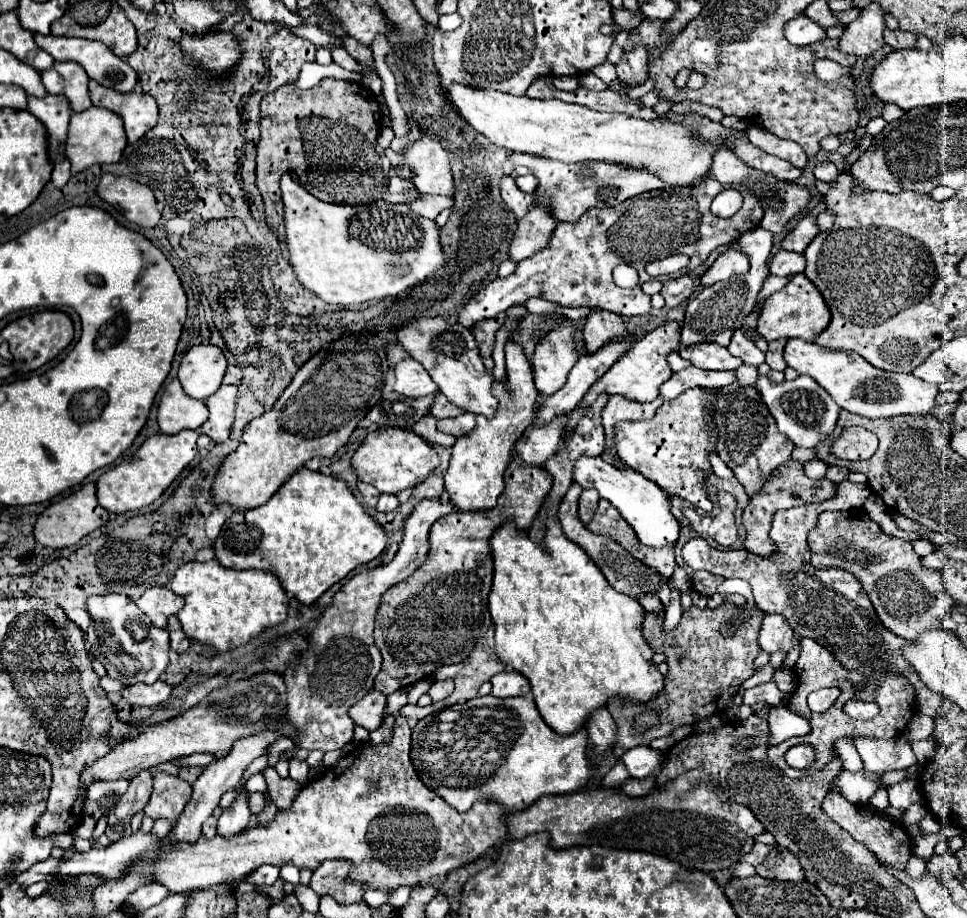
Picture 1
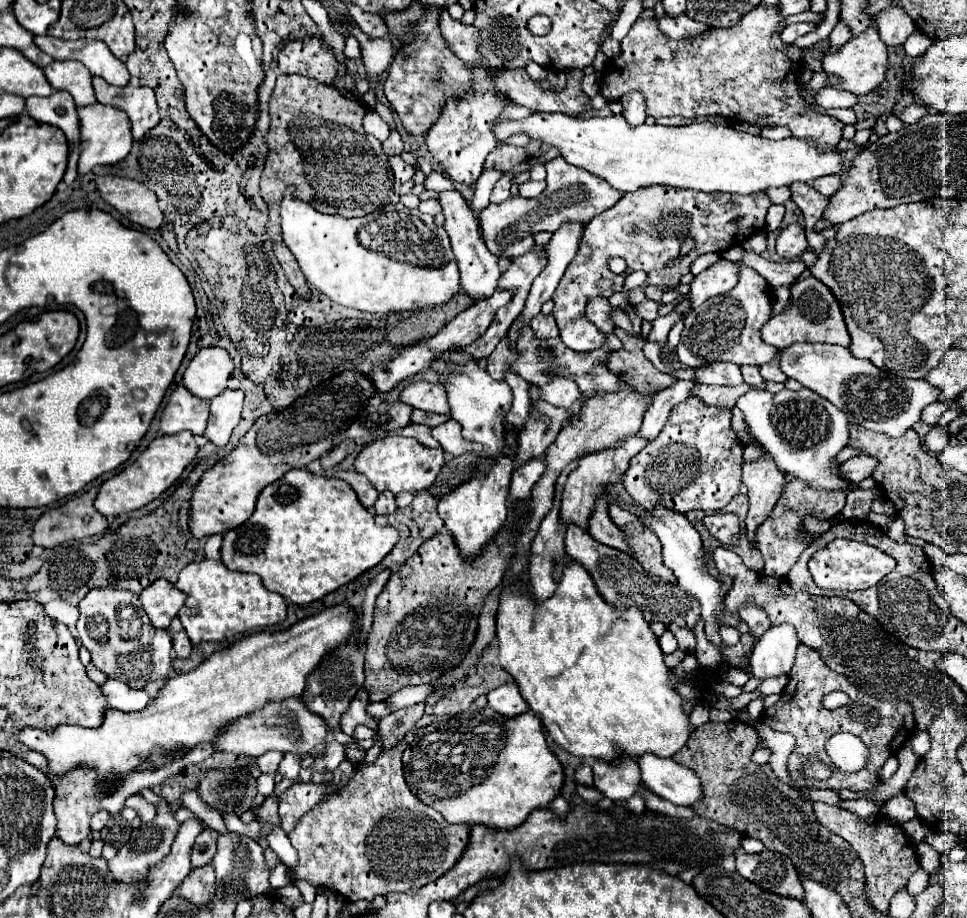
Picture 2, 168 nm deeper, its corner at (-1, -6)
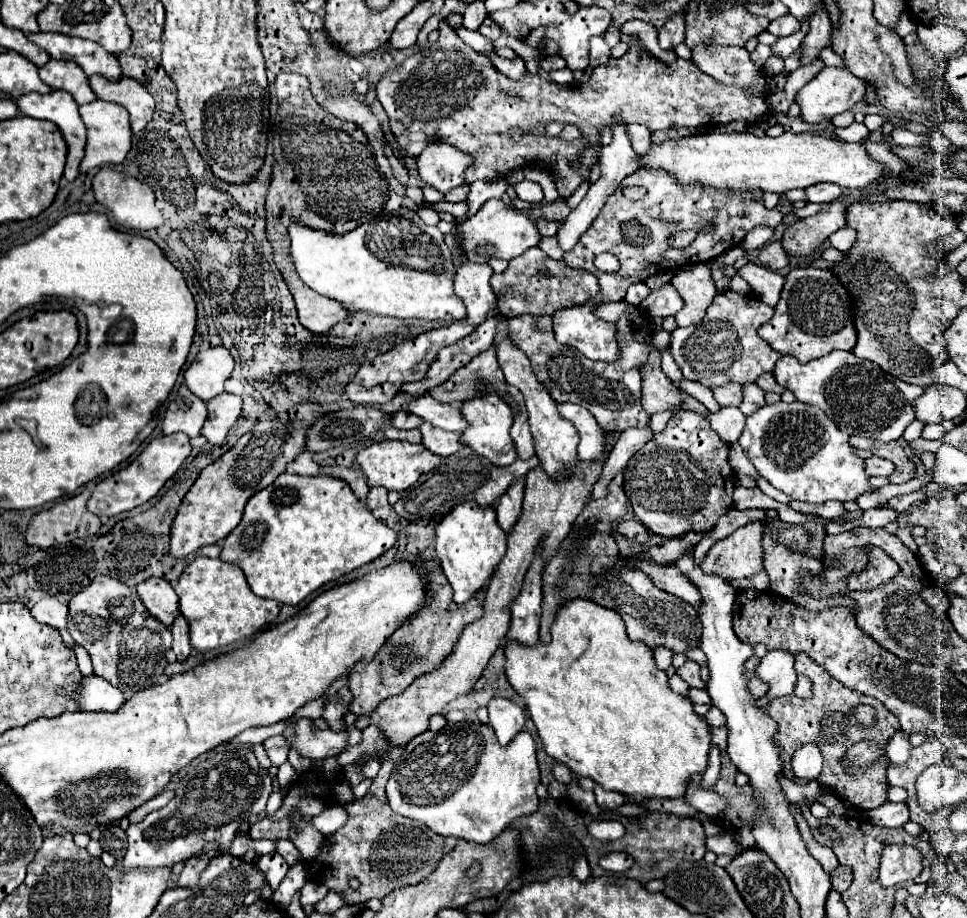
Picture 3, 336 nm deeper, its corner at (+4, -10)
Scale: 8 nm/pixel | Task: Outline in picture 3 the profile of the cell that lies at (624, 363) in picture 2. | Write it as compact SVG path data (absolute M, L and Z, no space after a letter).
M651 352L649 360L639 368L641 372L641 380L643 380L643 396L641 396L641 404L643 410L647 414L655 414L655 412L663 412L671 406L681 404L683 410L693 410L699 412L703 416L707 416L707 408L697 402L695 398L691 398L689 394L685 394L683 390L679 390L661 370L661 356L659 352Z

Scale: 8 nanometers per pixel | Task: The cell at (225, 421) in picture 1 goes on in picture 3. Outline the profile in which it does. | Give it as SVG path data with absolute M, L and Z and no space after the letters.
M223 392L221 396L215 396L207 402L207 410L209 410L209 416L203 424L201 434L211 444L223 444L229 428L241 416L241 396Z

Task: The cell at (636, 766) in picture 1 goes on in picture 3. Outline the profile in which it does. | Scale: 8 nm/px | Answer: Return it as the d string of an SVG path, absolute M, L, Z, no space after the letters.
M689 782L687 784L687 790L685 790L685 796L683 796L693 808L697 808L701 814L709 816L709 818L715 818L723 812L725 808L725 798L721 798L719 794L715 794L713 790L703 790L699 788L697 784Z

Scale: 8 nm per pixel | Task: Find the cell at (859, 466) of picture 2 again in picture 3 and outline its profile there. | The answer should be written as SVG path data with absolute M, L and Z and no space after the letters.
M867 458L865 462L863 462L863 466L865 466L865 472L869 474L869 476L889 476L891 472L893 472L893 462L889 462L889 460L883 460L883 458Z

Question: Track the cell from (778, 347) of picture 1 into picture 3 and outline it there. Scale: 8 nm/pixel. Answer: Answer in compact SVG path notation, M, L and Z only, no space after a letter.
M767 372L767 374L761 374L759 378L757 378L757 386L761 386L765 392L777 392L777 394L781 394L785 388L773 378L773 374L771 372Z

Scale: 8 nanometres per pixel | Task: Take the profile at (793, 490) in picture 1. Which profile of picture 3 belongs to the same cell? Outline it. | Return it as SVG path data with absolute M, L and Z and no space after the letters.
M767 520L767 524L765 524L765 532L763 532L763 566L765 566L765 570L767 570L769 578L771 578L771 590L777 592L777 594L781 594L783 598L787 598L787 600L791 600L791 602L803 606L803 608L807 606L809 610L815 610L815 612L817 612L817 610L823 610L823 608L831 608L831 606L849 606L849 608L855 610L855 602L851 602L851 600L847 600L847 598L811 600L809 596L803 596L803 594L799 594L799 592L793 588L793 584L799 582L799 580L797 580L797 570L799 570L799 568L811 570L813 574L821 572L821 566L823 566L823 538L825 538L827 532L825 532L825 526L815 524L815 522L805 522L805 524L801 524L801 526L809 532L811 542L809 542L809 550L807 550L807 552L795 552L795 550L791 550L791 548L787 548L785 544L779 544L779 542L773 540L773 532L775 532L777 528L783 530L783 528L789 528L789 526L791 526L791 524L781 522L781 520Z

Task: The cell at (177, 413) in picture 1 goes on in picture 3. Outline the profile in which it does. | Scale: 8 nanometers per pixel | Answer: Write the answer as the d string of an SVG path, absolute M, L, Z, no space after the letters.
M179 386L175 400L169 402L163 418L163 434L183 432L189 438L199 436L199 430L207 418L207 406L201 398L191 394L187 386Z

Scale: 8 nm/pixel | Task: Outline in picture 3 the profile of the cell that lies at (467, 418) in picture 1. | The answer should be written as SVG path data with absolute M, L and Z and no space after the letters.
M423 422L419 430L423 434L423 444L437 456L451 456L463 448L459 442L459 432L447 432L427 422Z

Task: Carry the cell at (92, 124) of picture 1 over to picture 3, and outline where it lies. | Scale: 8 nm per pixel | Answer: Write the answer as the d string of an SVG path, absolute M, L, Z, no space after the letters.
M95 100L91 104L79 106L79 114L87 128L87 146L85 146L85 156L83 156L79 170L87 172L87 170L91 170L95 166L103 166L103 164L121 164L131 148L131 128L129 128L127 110L119 104Z

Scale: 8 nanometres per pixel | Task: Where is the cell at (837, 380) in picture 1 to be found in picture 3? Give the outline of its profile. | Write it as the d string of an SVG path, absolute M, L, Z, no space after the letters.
M833 350L833 352L829 352L821 358L815 358L807 364L801 364L793 356L781 356L775 364L773 374L775 374L775 380L783 388L791 390L799 402L819 406L823 412L827 412L827 416L839 426L839 430L843 430L847 434L859 434L859 436L875 438L875 440L881 440L881 442L891 442L891 440L901 438L903 430L915 420L913 402L923 394L921 386L901 382L895 376L889 376L887 372L883 372L877 364L863 360L863 358L857 358L853 352L845 352L845 350Z

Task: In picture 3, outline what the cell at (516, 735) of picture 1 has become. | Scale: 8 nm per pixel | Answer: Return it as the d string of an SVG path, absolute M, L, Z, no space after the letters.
M459 722L453 726L445 726L439 732L427 730L415 736L411 744L403 748L401 758L395 762L395 768L387 782L387 798L389 806L397 814L419 820L435 828L435 832L441 836L455 836L477 844L487 844L505 828L509 828L513 820L537 810L539 782L541 778L535 758L535 742L527 730L519 732L515 740L511 740L511 744L499 746L489 724Z

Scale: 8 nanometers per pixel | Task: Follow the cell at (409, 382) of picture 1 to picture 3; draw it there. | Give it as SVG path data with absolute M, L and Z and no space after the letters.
M425 394L425 396L419 396L419 398L411 400L409 402L409 412L421 416L423 420L427 420L433 426L443 428L443 430L463 432L467 428L467 422L463 420L463 416L457 408L435 400L431 394Z

